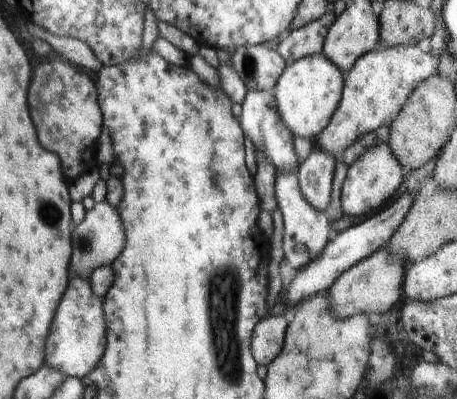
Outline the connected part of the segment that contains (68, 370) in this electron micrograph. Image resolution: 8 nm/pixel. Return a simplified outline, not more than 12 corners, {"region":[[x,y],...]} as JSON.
{"region":[[72,277],[44,365],[81,382],[106,347],[102,299]]}

